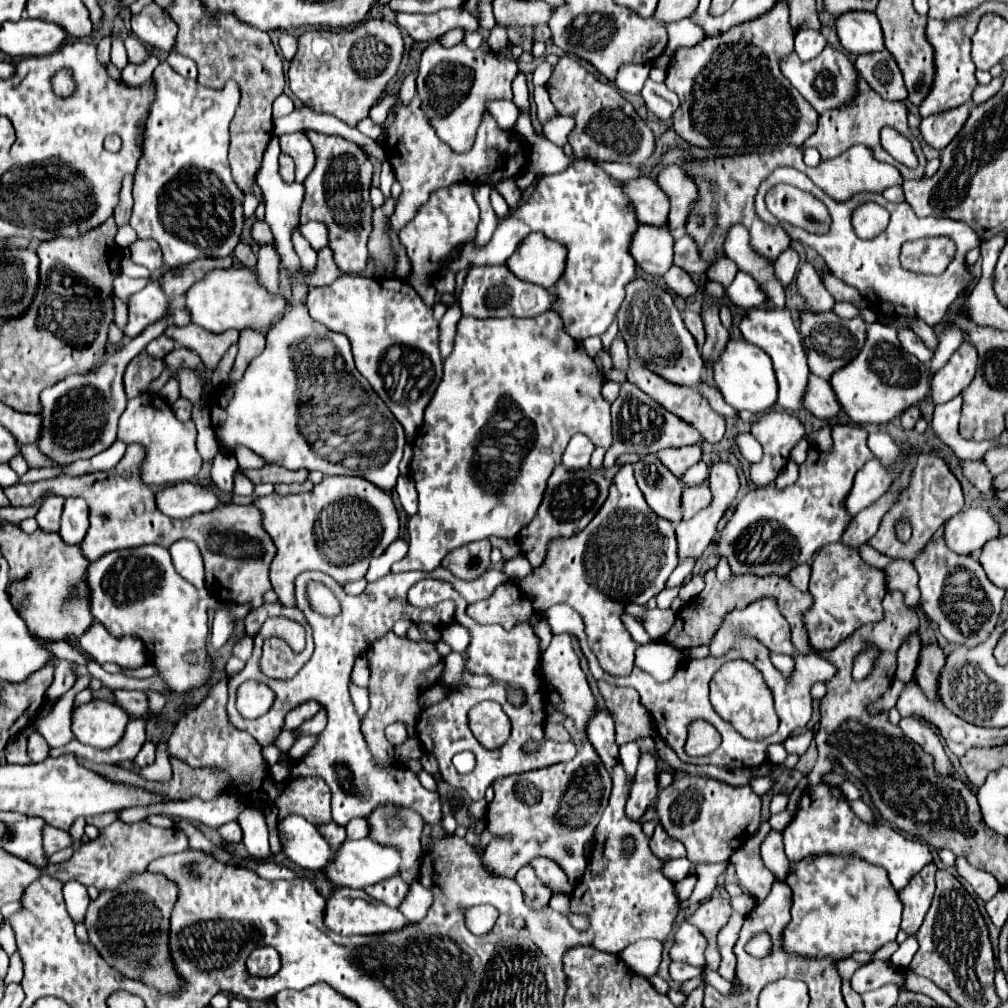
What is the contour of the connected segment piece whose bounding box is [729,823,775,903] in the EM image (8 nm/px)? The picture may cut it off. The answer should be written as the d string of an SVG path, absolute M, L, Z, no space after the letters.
M761 823L757 833L751 839L747 839L729 859L735 865L739 885L757 903L761 903L767 897L767 893L771 891L771 885L775 881L775 875L763 865L761 855L759 855L759 845L767 833L769 833L769 823Z

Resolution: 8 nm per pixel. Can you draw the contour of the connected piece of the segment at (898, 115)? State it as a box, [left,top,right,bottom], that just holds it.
[803,75,927,179]

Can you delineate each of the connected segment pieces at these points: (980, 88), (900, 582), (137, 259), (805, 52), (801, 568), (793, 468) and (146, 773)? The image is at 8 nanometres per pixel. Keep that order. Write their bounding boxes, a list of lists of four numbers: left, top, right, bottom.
[[973,77,1003,105],[885,561,919,607],[129,239,163,271],[795,29,827,61],[789,563,809,591],[773,460,797,489],[139,739,171,781]]

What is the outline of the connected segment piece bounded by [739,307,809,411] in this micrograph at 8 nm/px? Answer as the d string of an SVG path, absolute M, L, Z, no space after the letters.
M763 307L749 309L745 313L745 317L741 319L739 329L749 343L757 345L759 349L763 349L771 357L775 377L777 377L777 385L779 385L777 403L787 411L803 409L803 391L807 389L809 367L807 367L807 357L805 357L805 351L801 345L799 331L793 325L789 309L787 307L783 307L783 309L763 309Z

